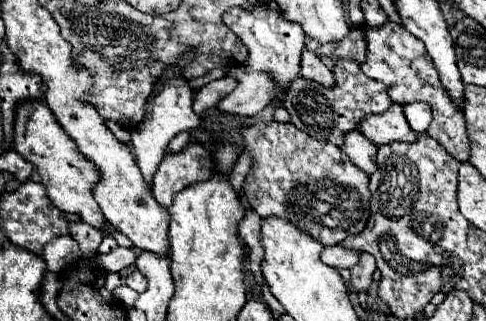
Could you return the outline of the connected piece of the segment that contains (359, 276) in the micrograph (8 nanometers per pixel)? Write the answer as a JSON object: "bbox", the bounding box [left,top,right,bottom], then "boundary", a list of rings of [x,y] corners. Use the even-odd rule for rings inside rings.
{"bbox":[351,252,375,292],"boundary":[[[367,252],[359,254],[359,262],[351,268],[351,288],[355,288],[357,292],[367,290],[371,284],[373,270],[375,270],[375,258]]]}

